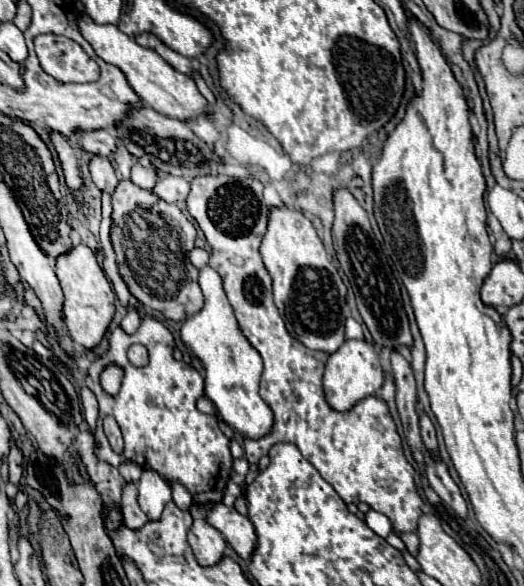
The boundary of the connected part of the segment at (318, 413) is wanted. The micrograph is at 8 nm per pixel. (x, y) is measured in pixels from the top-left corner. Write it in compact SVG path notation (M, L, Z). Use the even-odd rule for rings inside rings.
M204 175L190 181L190 193L186 197L188 213L198 221L212 249L208 265L220 273L242 333L264 359L260 397L274 411L276 423L270 435L258 441L244 441L246 459L258 463L274 443L292 443L346 503L364 501L374 511L390 517L394 533L414 533L422 515L422 499L414 485L414 469L404 457L402 439L386 403L370 395L354 405L352 411L334 411L322 391L326 353L306 349L288 333L278 315L272 301L272 279L258 253L268 227L268 205L262 191L264 185L256 179Z

